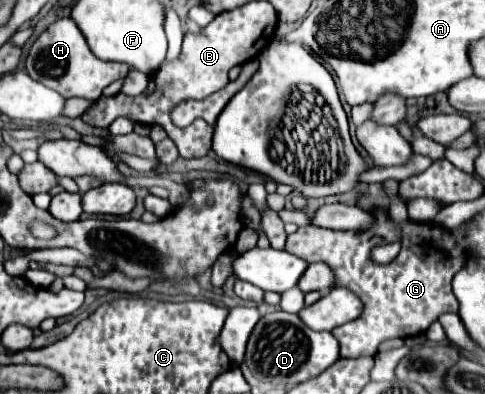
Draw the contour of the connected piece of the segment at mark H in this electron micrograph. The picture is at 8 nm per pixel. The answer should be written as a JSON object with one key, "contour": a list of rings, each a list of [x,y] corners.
{"contour":[[[60,18],[52,22],[30,46],[28,56],[26,56],[26,72],[32,76],[36,82],[56,90],[64,98],[86,98],[86,100],[98,100],[102,96],[102,90],[110,86],[116,80],[122,80],[128,74],[130,66],[120,64],[120,62],[104,62],[96,58],[82,32],[74,24],[72,18]]]}

